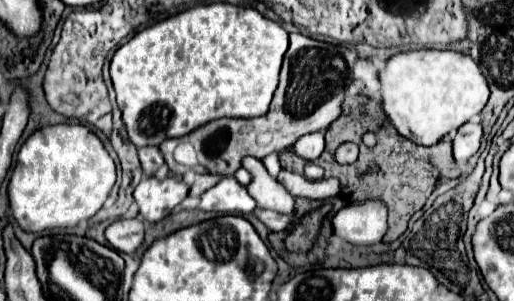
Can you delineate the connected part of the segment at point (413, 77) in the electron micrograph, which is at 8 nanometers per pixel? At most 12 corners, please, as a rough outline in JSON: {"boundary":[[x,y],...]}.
{"boundary":[[451,49],[387,59],[381,107],[417,145],[477,115],[489,87]]}

